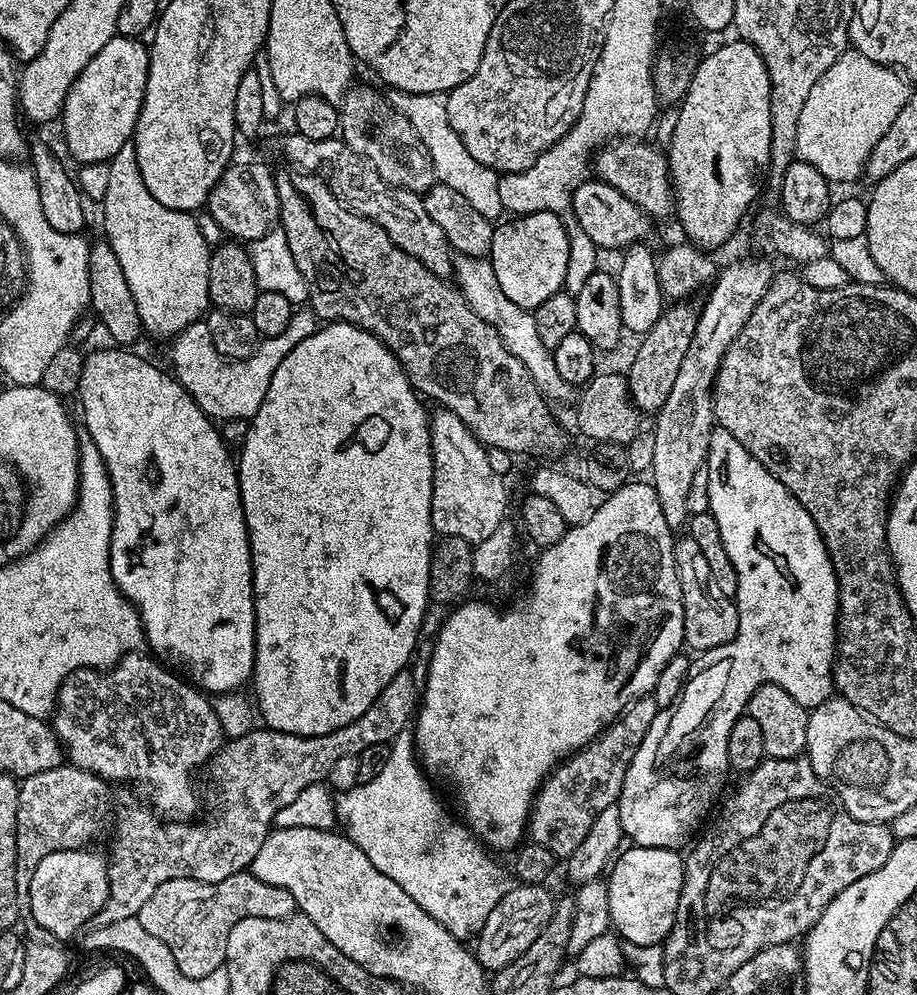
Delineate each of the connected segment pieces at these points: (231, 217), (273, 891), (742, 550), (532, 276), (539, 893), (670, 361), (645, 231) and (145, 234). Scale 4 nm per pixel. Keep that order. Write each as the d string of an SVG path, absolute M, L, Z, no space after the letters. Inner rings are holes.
M233 163L212 187L206 212L212 215L213 222L222 231L229 232L232 235L229 237L237 241L251 242L262 238L277 227L280 219L280 199L273 169L268 169L264 164Z
M247 871L213 884L186 878L162 882L162 886L146 898L138 918L146 934L154 934L158 942L166 942L183 976L206 978L222 967L226 938L230 938L230 930L234 930L234 922L242 918L286 918L295 911L294 894L290 894L290 890L270 886Z
M719 426L713 427L708 443L706 467L708 469L708 511L712 512L715 520L718 521L718 530L722 534L722 546L726 546L726 554L730 554L730 562L734 562L734 570L738 574L738 590L734 597L738 610L738 634L736 639L726 646L718 646L714 650L703 653L704 668L698 669L697 672L695 669L689 675L688 681L685 682L679 698L670 711L661 710L654 718L654 722L650 722L650 734L642 738L642 746L638 746L638 754L634 754L634 762L630 764L630 770L626 770L626 782L622 782L622 794L618 807L624 835L637 848L683 849L697 835L696 827L704 819L705 821L709 819L708 811L711 810L712 803L715 802L716 795L719 794L720 787L724 784L724 775L729 775L730 772L726 758L726 742L730 738L730 726L734 726L734 722L738 722L738 718L745 715L754 690L758 690L763 684L782 686L782 690L786 690L786 694L790 694L794 702L798 702L803 708L809 710L817 708L819 704L833 699L834 696L832 665L836 662L836 616L840 602L838 596L840 587L836 581L834 566L830 562L826 546L820 537L820 531L814 526L810 514L806 514L804 507L790 494L790 490L786 490L786 486L782 486L782 482L778 482L778 478L774 478L774 474L770 474L770 470L766 470L766 466L762 466L762 462L758 462L758 458L754 458L750 450L746 450L746 446L742 446L742 442L738 442L738 438L730 434L730 430Z
M550 211L523 214L509 220L510 222L504 224L499 223L493 229L488 259L494 266L494 274L497 275L506 298L510 298L510 302L532 312L542 302L546 302L556 292L561 291L565 285L566 267L569 261L568 230L561 215Z
M523 884L513 886L508 893L490 910L490 918L482 926L480 935L475 937L474 955L476 960L489 973L495 974L500 969L510 966L534 943L546 930L546 922L550 922L554 907L554 896L547 892L544 884Z
M676 302L665 307L653 328L642 336L636 353L631 353L631 364L626 375L632 402L639 411L654 414L665 404L670 389L678 378L678 370L682 370L682 358L686 358L690 350L699 317L700 308L692 305L692 302Z
M588 178L577 184L572 193L571 215L597 249L625 250L631 244L643 243L652 230L653 221L636 203L598 178Z
M126 143L122 146L122 150L118 150L118 154L114 154L108 168L108 185L105 186L104 192L104 232L106 241L113 248L114 254L118 256L119 265L126 276L126 283L130 286L130 292L133 294L134 303L138 308L138 314L143 324L143 331L148 332L152 336L165 336L171 338L177 336L186 326L190 326L196 320L201 319L209 311L210 301L208 298L208 273L206 271L206 260L202 255L200 257L200 244L196 241L196 228L191 224L189 213L175 212L166 206L162 206L162 202L158 202L158 198L154 198L154 194L150 194L150 190L146 190L146 182L142 182L142 174L138 170L138 162L136 161L136 147L132 143Z

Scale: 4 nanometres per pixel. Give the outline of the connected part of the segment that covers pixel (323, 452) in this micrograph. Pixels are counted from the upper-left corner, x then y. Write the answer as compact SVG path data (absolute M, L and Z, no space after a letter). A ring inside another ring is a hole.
M328 322L328 323L325 323L325 324L324 324L324 325L323 325L323 326L320 326L320 327L317 327L317 329L316 329L316 332L315 332L315 333L314 333L314 334L310 334L310 338L306 338L306 339L305 339L305 340L303 340L303 341L302 341L302 342L298 342L298 346L294 346L294 350L290 350L290 354L286 354L286 358L282 358L282 362L278 362L278 370L274 370L274 378L270 378L270 390L266 390L266 398L262 398L262 406L258 406L258 414L257 414L257 415L256 415L256 416L254 416L254 417L252 417L252 419L251 419L251 420L249 420L249 421L247 421L247 424L246 424L246 428L248 428L248 433L246 433L246 434L245 434L245 436L244 436L244 445L242 445L242 446L241 446L241 448L240 448L240 456L239 456L239 452L238 452L238 475L239 475L239 477L240 477L240 501L241 501L241 502L242 502L242 506L243 506L243 507L244 507L244 517L245 517L245 518L246 518L246 526L247 526L247 527L248 527L248 545L249 545L249 546L250 546L250 550L251 550L251 551L252 551L252 593L253 593L253 594L254 594L254 610L255 610L255 611L256 611L256 657L255 657L255 658L254 658L254 666L253 666L253 667L252 667L252 678L251 678L251 681L250 681L250 688L253 688L253 690L254 690L254 691L256 691L256 700L255 700L255 696L254 696L254 704L255 704L255 707L256 707L256 708L257 708L257 709L258 709L258 716L259 716L259 719L260 719L260 716L261 716L261 718L262 718L262 719L264 719L264 720L261 720L261 721L263 721L263 723L264 723L264 724L265 724L265 725L267 725L267 727L269 727L269 728L273 728L273 730L274 730L274 731L275 731L275 732L285 732L285 733L286 733L286 734L294 734L294 735L295 735L295 736L321 736L321 735L322 735L322 734L330 734L330 733L331 733L331 732L333 732L333 731L334 731L334 730L342 730L342 726L350 726L350 722L354 722L354 721L355 721L355 720L356 720L356 719L358 719L358 718L359 718L359 716L361 716L361 715L362 715L362 714L366 714L366 710L370 710L370 706L371 706L371 705L372 705L372 703L373 703L373 702L374 702L374 698L378 698L378 694L382 694L382 690L386 690L386 686L387 686L387 685L388 685L388 683L389 683L389 682L390 682L390 678L394 678L394 677L395 677L395 676L397 676L397 675L398 675L398 674L399 674L399 672L403 672L403 671L405 671L405 669L407 669L407 668L408 668L408 667L409 667L409 665L408 665L408 659L410 659L410 658L411 658L411 656L412 656L412 651L414 651L414 650L415 650L415 648L416 648L416 640L417 640L417 641L419 641L419 640L420 640L420 639L421 639L421 635L420 635L420 628L421 628L421 626L422 626L422 625L424 625L424 614L425 614L425 612L427 612L427 611L428 611L428 609L429 609L429 607L430 607L430 599L429 599L429 595L428 595L428 576L429 576L429 574L430 574L430 564L431 564L431 554L432 554L432 550L433 550L433 545L434 545L434 533L433 533L433 531L432 531L432 491L433 491L433 490L434 490L434 458L433 458L433 457L432 457L432 439L431 439L431 438L430 438L430 412L429 412L429 409L427 409L427 410L426 410L426 409L424 409L424 404L423 404L423 403L424 403L424 404L425 404L425 401L424 401L424 400L423 400L423 399L421 399L421 397L420 397L420 396L419 396L419 395L418 395L418 393L417 393L417 391L416 391L416 389L415 389L415 388L413 388L413 387L412 387L412 382L411 382L411 380L409 380L409 378L408 378L408 376L407 376L407 375L406 375L406 373L404 373L404 367L402 367L402 366L401 366L401 364L400 364L400 363L399 363L399 362L398 362L398 358L397 358L397 357L396 357L396 355L395 355L395 354L393 354L393 353L392 353L392 352L391 352L391 350L390 350L390 349L388 349L388 347L387 347L387 346L386 346L386 345L384 345L384 343L382 343L382 342L381 342L381 340L379 340L379 339L378 339L378 338L374 338L374 334L370 334L370 333L369 333L369 332L367 332L367 331L366 331L366 330L362 330L362 329L361 329L361 328L359 328L359 327L358 327L358 326L354 326L354 325L353 325L353 324L341 324L341 323L339 323L339 322Z

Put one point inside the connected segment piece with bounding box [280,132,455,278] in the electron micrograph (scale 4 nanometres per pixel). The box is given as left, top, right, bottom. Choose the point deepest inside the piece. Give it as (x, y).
(351, 178)

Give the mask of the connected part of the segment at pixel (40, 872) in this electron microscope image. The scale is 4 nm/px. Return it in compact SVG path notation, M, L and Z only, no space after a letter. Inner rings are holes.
M92 846L71 848L46 854L46 858L42 858L42 862L38 862L38 866L34 866L26 893L26 912L27 915L28 912L32 915L33 922L42 931L49 932L53 936L49 936L53 941L64 942L60 940L70 939L83 924L91 925L95 921L98 910L102 910L107 897L108 862L105 853L103 851L95 852Z

